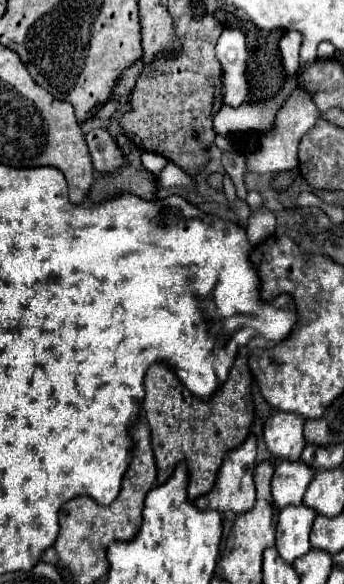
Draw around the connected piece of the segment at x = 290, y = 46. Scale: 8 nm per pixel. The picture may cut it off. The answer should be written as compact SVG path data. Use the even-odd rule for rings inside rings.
M286 31L280 39L280 57L282 57L282 65L284 65L284 73L288 77L294 77L298 73L298 53L300 53L300 43L302 43L302 35L298 31Z

